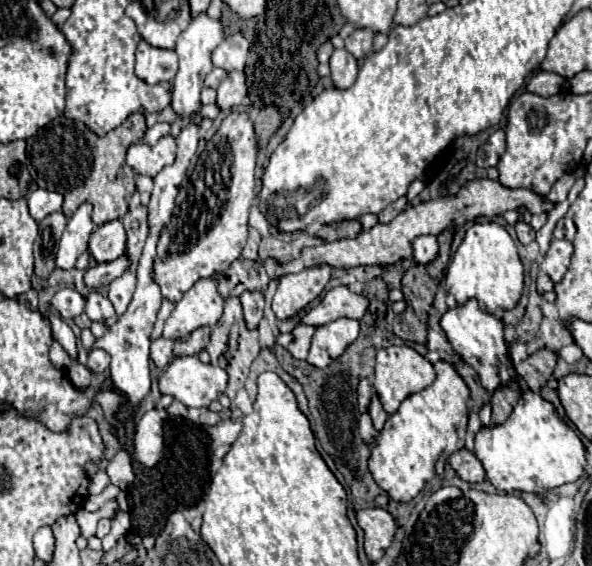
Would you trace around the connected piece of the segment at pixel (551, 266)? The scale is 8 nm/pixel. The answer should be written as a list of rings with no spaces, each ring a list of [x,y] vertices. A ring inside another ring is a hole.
[[[554,239],[554,241],[550,243],[550,249],[548,249],[548,253],[546,253],[540,269],[542,269],[546,275],[550,275],[554,283],[558,283],[558,281],[564,277],[564,273],[568,271],[572,253],[574,253],[574,247],[572,247],[570,241],[564,241],[564,239],[558,241],[558,239]]]

